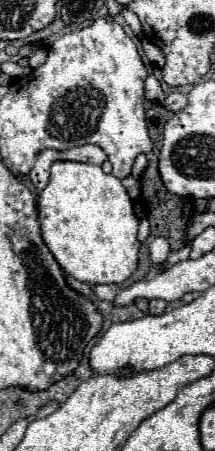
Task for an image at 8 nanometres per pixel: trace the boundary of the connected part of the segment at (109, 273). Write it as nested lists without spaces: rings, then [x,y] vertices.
[[[60,160],[52,164],[48,186],[40,192],[42,238],[60,268],[86,284],[120,284],[138,266],[138,218],[126,188],[96,164]]]

